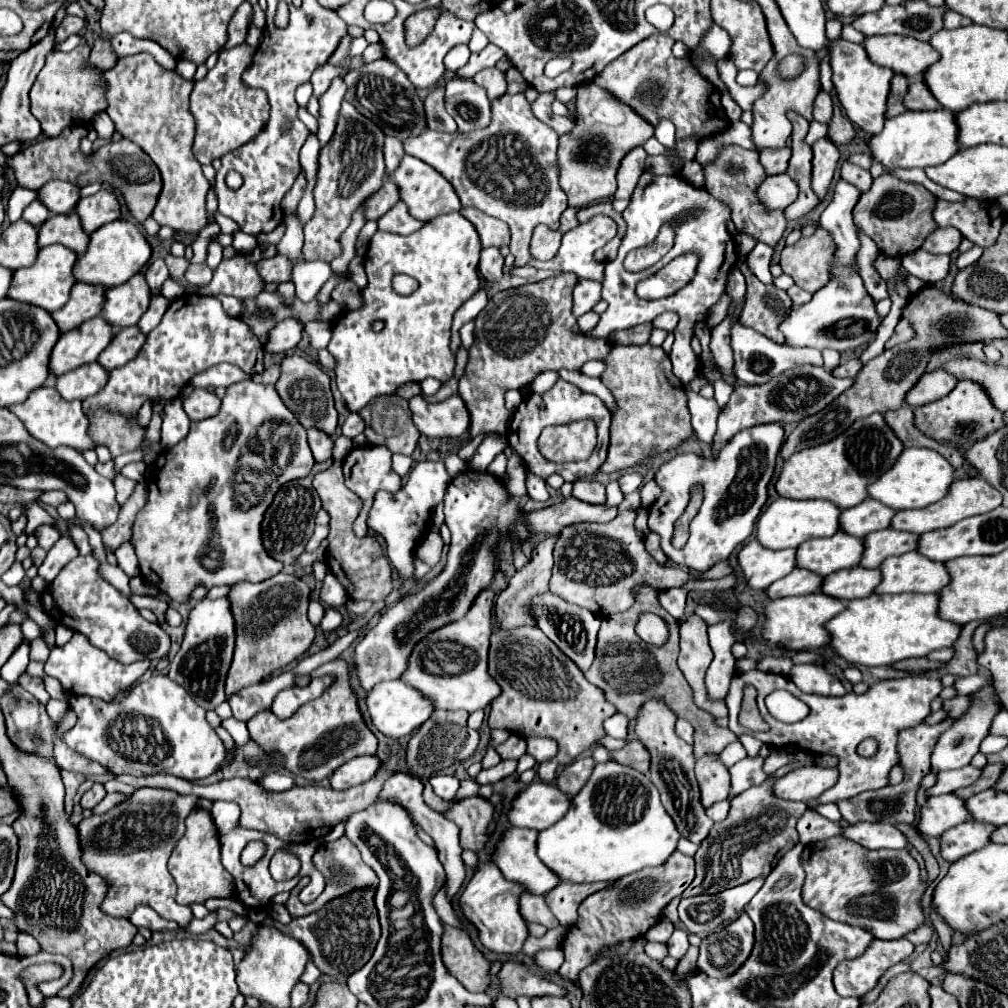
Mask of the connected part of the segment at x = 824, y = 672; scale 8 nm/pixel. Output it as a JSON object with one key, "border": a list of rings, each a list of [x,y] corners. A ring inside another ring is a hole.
{"border":[[[794,665],[790,671],[790,679],[800,687],[804,693],[816,695],[844,695],[846,689],[838,677],[834,677],[828,669],[820,665]]]}

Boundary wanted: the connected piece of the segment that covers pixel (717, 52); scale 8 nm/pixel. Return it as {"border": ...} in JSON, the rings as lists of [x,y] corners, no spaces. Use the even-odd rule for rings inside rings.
{"border":[[[712,23],[712,29],[708,29],[708,33],[704,35],[704,41],[700,41],[700,47],[704,47],[706,53],[712,53],[712,57],[716,57],[716,61],[720,61],[730,51],[730,37],[724,29],[720,29],[716,23]]]}

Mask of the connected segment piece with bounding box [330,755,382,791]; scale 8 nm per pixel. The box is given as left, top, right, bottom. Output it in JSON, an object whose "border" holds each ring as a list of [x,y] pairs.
{"border":[[[368,755],[368,757],[356,757],[348,763],[344,763],[342,767],[338,767],[334,771],[334,775],[330,777],[330,783],[334,789],[348,789],[354,785],[360,785],[368,779],[374,777],[374,773],[380,769],[382,761],[376,755]]]}

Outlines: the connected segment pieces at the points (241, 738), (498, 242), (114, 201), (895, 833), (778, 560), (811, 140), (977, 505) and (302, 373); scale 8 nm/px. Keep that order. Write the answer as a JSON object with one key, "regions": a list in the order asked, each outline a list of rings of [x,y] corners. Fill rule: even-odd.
{"regions":[[[[236,717],[224,719],[224,721],[222,721],[222,727],[234,737],[236,745],[244,745],[244,743],[250,739],[250,733],[248,733],[248,729],[246,729],[246,723],[236,721]]],[[[462,209],[460,213],[476,227],[476,231],[482,239],[482,247],[498,247],[500,249],[510,243],[510,229],[504,221],[488,217],[478,209]]],[[[102,189],[92,197],[80,199],[76,205],[76,213],[82,219],[84,231],[94,233],[102,225],[120,219],[120,203],[112,191]]],[[[856,823],[844,829],[844,837],[864,845],[866,849],[906,849],[906,835],[888,823]]],[[[752,539],[738,553],[738,561],[748,585],[752,589],[766,589],[768,585],[786,577],[794,569],[796,553],[794,549],[772,551]]],[[[813,122],[812,126],[810,127],[808,131],[808,135],[805,138],[806,143],[812,146],[815,143],[815,141],[826,136],[827,134],[826,127],[828,132],[828,125],[821,124],[819,122]],[[817,127],[820,127],[819,130],[817,129]]],[[[974,477],[974,479],[956,479],[948,491],[948,495],[944,499],[940,499],[938,503],[932,503],[924,509],[912,509],[912,511],[898,511],[896,517],[892,519],[892,527],[898,531],[910,531],[916,535],[922,535],[926,531],[936,531],[936,529],[944,529],[950,527],[966,517],[972,515],[980,515],[980,513],[988,513],[992,509],[996,509],[998,505],[1002,505],[1002,497],[1000,493],[988,485],[982,477]]],[[[286,355],[280,363],[280,379],[276,383],[276,391],[282,397],[284,405],[296,415],[296,419],[306,427],[316,427],[328,435],[334,433],[338,413],[334,409],[334,399],[330,391],[330,377],[322,373],[322,369],[316,363],[306,361],[300,355]]]]}

